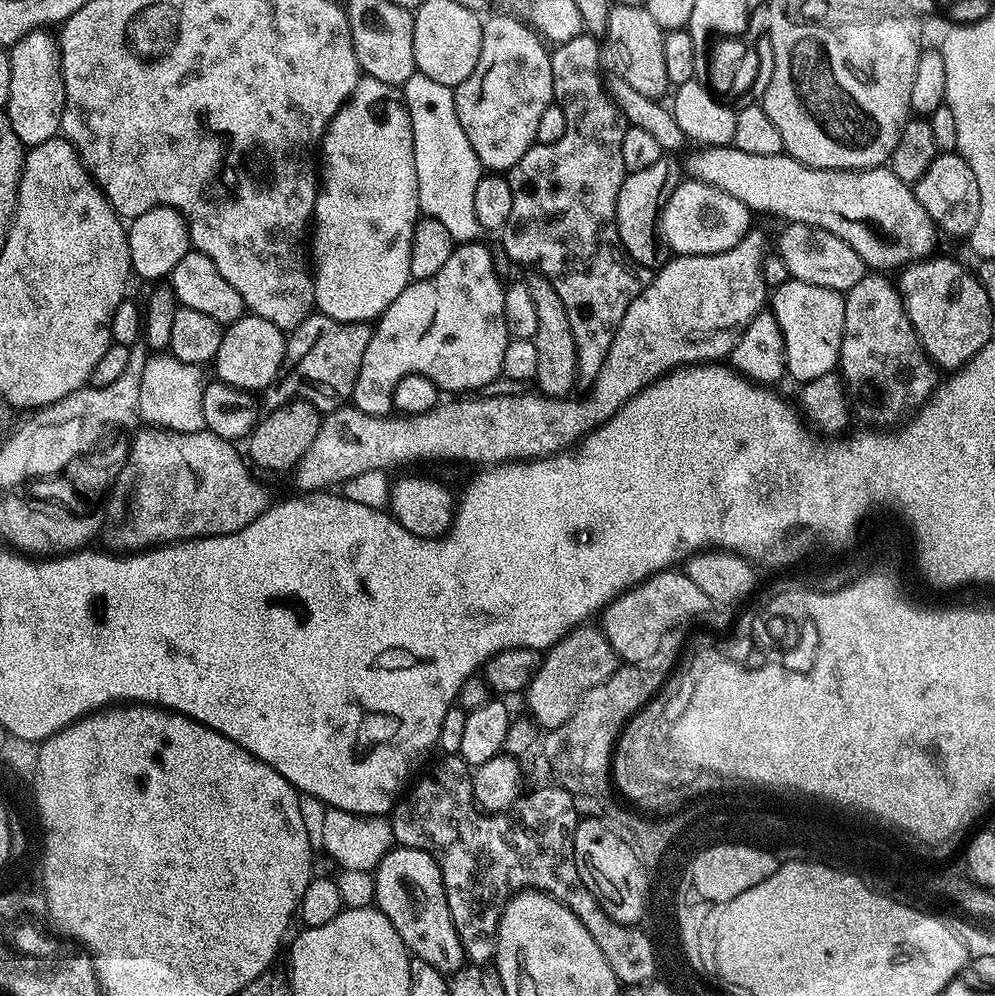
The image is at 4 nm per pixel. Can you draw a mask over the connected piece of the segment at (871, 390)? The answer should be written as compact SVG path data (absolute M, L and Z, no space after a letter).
M866 274L844 296L844 333L838 365L847 391L856 392L855 407L857 404L861 414L876 426L915 413L938 387L937 365L928 357L910 322L901 289L884 276Z

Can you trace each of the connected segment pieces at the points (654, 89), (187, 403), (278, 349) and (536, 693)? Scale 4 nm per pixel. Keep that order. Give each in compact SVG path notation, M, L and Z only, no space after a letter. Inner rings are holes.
M617 3L608 9L608 25L603 39L606 48L612 51L612 64L615 75L622 77L638 94L653 98L663 97L663 92L670 88L666 74L664 57L664 33L654 18L650 18L647 7L622 6ZM608 43L608 44L607 44Z
M171 354L151 355L142 374L139 391L141 419L149 425L171 428L174 432L199 432L205 429L202 396L206 385L203 369L197 364L184 363Z
M251 314L241 316L224 329L222 346L218 346L218 354L214 361L215 379L230 386L244 388L253 394L259 393L276 383L276 375L284 361L285 343L285 329L274 326L274 322L266 322L266 318L258 318Z
M592 626L576 628L547 649L540 661L540 669L528 684L528 712L541 729L551 730L562 726L562 722L574 714L577 702L587 692L594 690L594 686L606 682L606 678L610 678L610 674L617 670L617 654L603 631L599 627L588 627Z

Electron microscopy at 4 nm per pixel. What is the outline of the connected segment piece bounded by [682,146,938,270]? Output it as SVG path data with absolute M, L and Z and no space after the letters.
M731 146L722 148L701 147L692 150L682 168L691 179L701 180L703 184L714 186L730 198L738 198L753 213L765 212L768 216L777 216L780 222L789 224L809 224L812 228L821 228L834 238L842 238L858 258L872 270L888 270L884 268L903 269L909 264L929 259L936 248L938 229L935 222L926 214L922 202L918 202L915 191L902 183L892 173L891 167L879 168L811 168L794 157L781 154L779 156L763 156L762 154L746 154Z

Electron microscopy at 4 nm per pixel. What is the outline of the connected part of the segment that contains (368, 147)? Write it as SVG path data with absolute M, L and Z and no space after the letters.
M371 78L361 79L338 114L334 114L329 122L318 152L320 181L314 223L310 228L315 307L319 315L347 324L372 322L384 315L394 298L398 298L398 294L402 294L412 280L410 246L414 226L421 215L418 174L414 166L412 119L397 85Z

